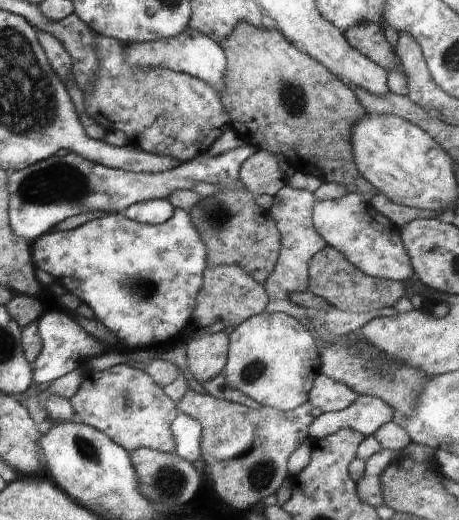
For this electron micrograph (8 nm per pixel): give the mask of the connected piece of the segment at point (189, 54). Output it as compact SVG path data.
M189 26L182 34L179 34L179 37L169 41L129 44L127 60L137 67L162 67L193 76L200 82L206 83L217 95L226 92L227 60L223 50L212 39L195 33Z

